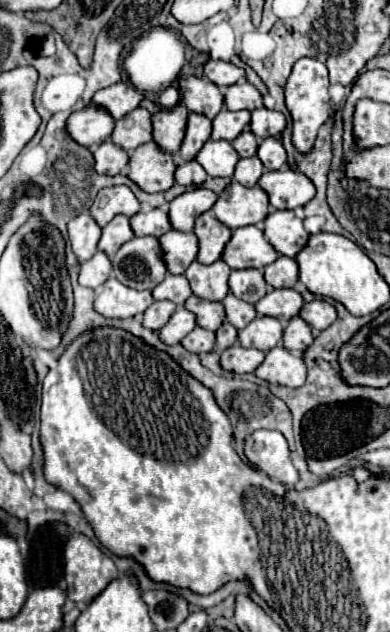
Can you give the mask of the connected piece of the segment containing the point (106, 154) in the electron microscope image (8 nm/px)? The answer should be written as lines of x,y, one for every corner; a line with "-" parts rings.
105,140
97,150
95,150
95,170
101,174
121,174
123,168
129,162
129,154
127,150
123,150
121,146
113,144
111,140

